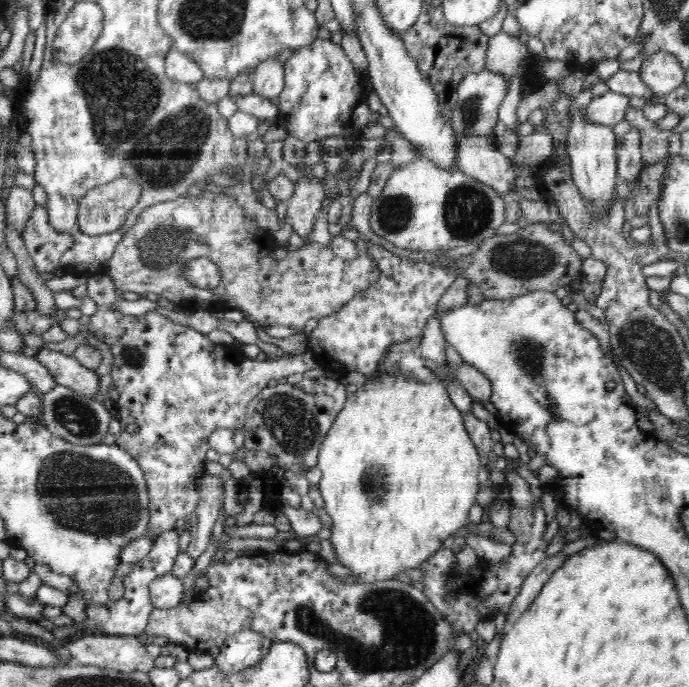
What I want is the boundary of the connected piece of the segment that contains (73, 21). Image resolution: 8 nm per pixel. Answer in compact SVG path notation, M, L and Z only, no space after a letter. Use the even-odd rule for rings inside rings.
M95 3L75 4L53 41L54 59L78 65L92 50L104 28L104 12Z

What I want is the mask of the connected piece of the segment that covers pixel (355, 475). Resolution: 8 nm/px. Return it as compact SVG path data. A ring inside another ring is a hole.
M398 364L398 370L394 373L376 374L373 380L357 388L354 393L348 394L344 408L336 415L330 430L322 441L318 468L322 471L322 479L317 486L323 497L326 512L332 519L332 546L341 564L350 569L352 575L345 580L346 583L373 583L377 580L390 580L396 578L396 574L405 574L409 568L418 568L428 557L431 557L440 549L442 543L463 527L470 523L468 511L476 505L476 494L479 492L479 461L478 449L472 443L470 435L465 427L465 420L460 409L452 403L447 385L433 374L433 378L427 382L419 382L408 374Z

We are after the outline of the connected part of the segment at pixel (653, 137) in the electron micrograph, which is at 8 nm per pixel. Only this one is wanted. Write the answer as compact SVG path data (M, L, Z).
M632 106L628 108L625 119L641 135L641 162L643 166L660 162L665 157L668 138L673 134L672 130L657 130L655 123L643 116L642 110Z

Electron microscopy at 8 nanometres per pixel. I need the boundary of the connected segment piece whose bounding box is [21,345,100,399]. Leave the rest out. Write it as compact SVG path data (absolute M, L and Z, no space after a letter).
M24 345L22 354L41 362L56 379L57 384L67 386L94 399L99 392L99 376L94 370L84 368L74 355L67 355L52 349L36 349Z

